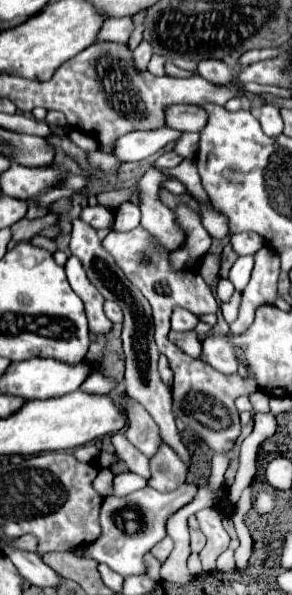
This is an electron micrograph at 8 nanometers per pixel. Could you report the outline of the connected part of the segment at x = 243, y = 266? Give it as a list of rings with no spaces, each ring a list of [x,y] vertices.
[[[242,256],[242,258],[238,258],[236,264],[232,266],[232,270],[230,270],[230,280],[232,280],[232,284],[236,286],[238,292],[242,292],[242,290],[246,288],[246,282],[250,280],[252,268],[254,268],[254,256]]]

